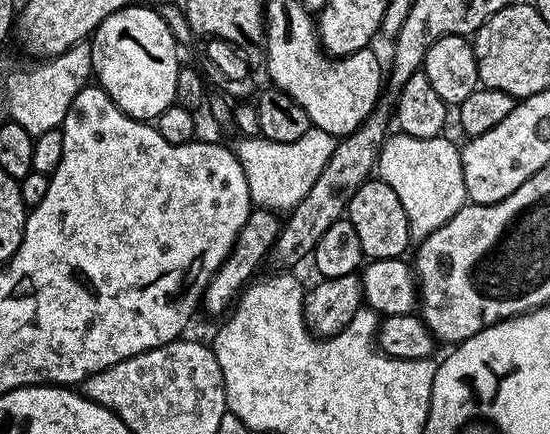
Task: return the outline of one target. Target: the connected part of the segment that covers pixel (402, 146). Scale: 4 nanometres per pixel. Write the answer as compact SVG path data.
M397 131L386 137L379 158L379 177L399 195L403 211L407 211L409 235L419 243L429 237L431 231L443 227L451 215L455 215L467 203L463 183L463 163L461 149L442 135L431 139L415 139L411 135Z

